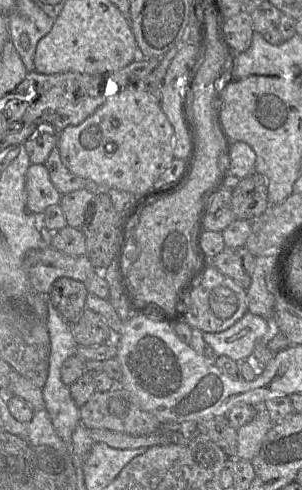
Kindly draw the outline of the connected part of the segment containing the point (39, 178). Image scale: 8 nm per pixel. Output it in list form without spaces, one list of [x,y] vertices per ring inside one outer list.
[[[30,164],[25,191],[27,209],[33,214],[42,214],[48,206],[59,204],[62,195],[51,182],[44,164]]]

